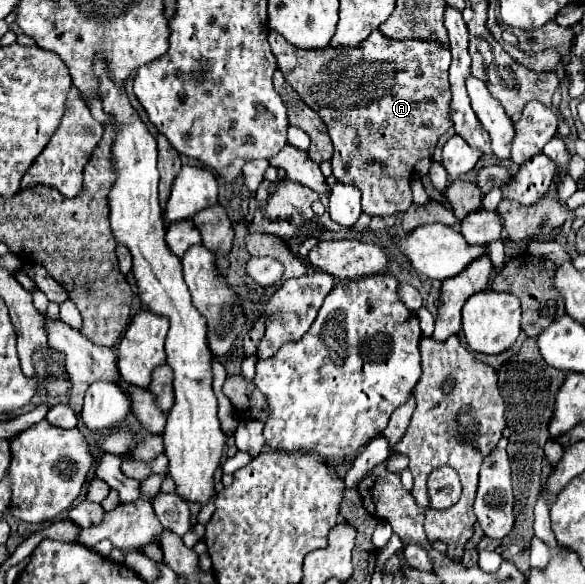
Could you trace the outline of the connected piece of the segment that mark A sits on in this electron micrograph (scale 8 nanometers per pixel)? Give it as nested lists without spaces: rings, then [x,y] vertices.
[[[379,30],[371,32],[359,48],[333,50],[327,46],[321,50],[299,50],[275,32],[269,32],[269,44],[285,80],[295,88],[301,100],[321,116],[327,126],[333,142],[333,176],[339,182],[353,184],[361,190],[361,204],[365,214],[391,216],[405,212],[413,204],[409,182],[415,162],[421,158],[431,158],[439,136],[451,128],[451,88],[447,72],[451,64],[449,46],[439,40],[391,40]]]

